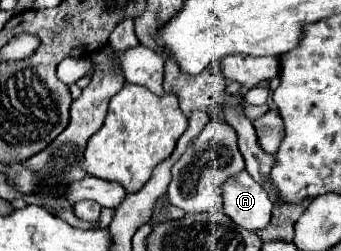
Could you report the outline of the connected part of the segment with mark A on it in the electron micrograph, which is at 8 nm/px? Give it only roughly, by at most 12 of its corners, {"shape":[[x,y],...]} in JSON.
{"shape":[[247,173],[225,183],[225,213],[243,229],[271,223],[273,203]]}

